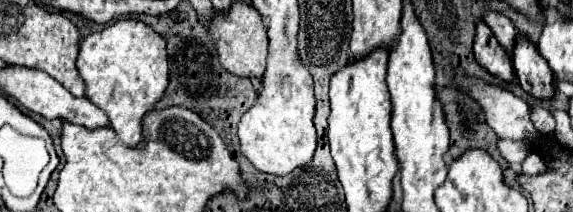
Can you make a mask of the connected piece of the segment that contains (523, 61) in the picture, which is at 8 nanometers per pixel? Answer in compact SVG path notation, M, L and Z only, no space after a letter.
M518 34L518 48L512 54L512 66L520 86L534 98L548 100L554 94L554 74L524 34Z

